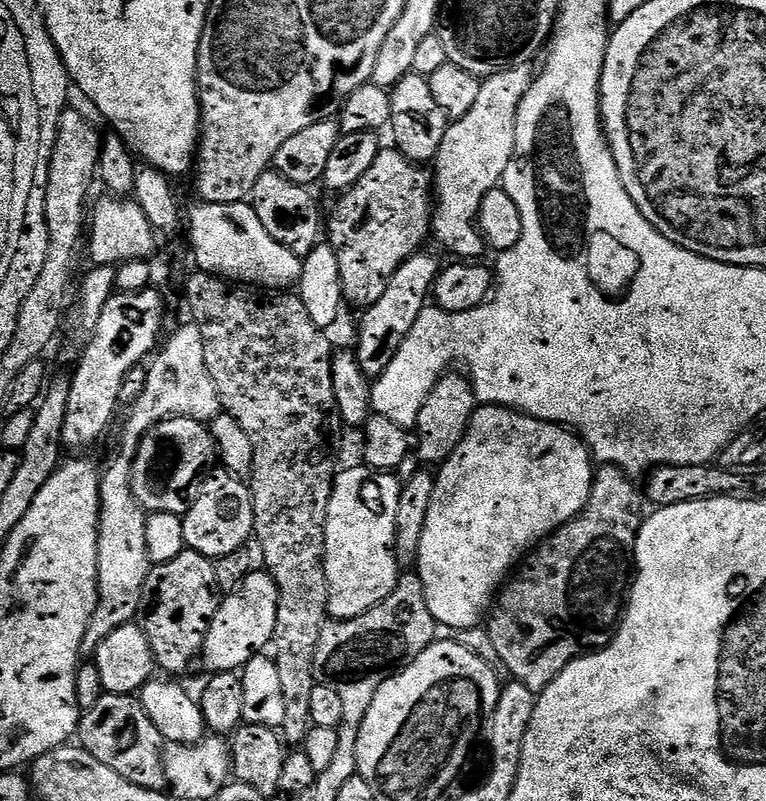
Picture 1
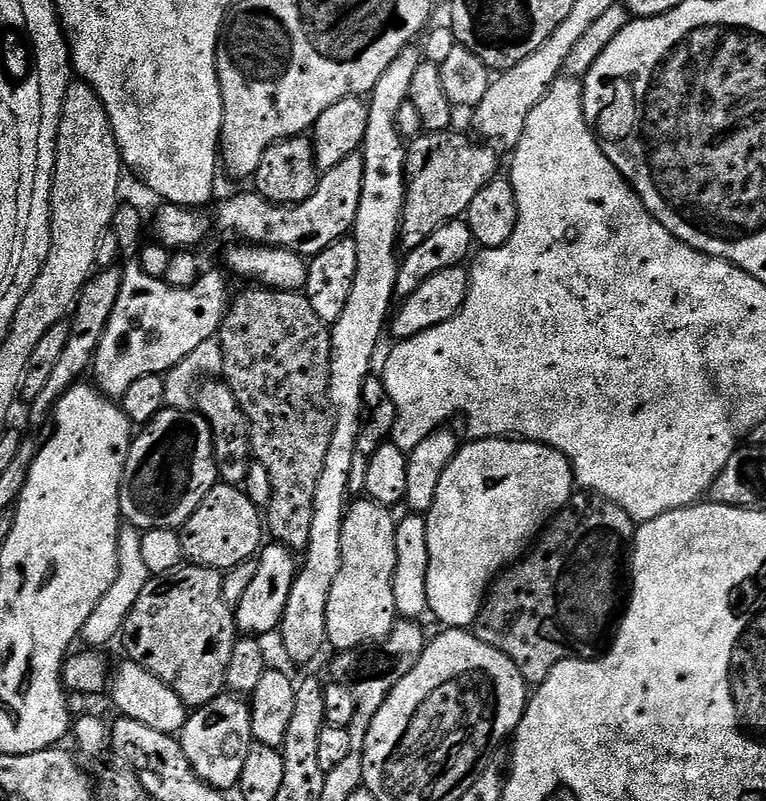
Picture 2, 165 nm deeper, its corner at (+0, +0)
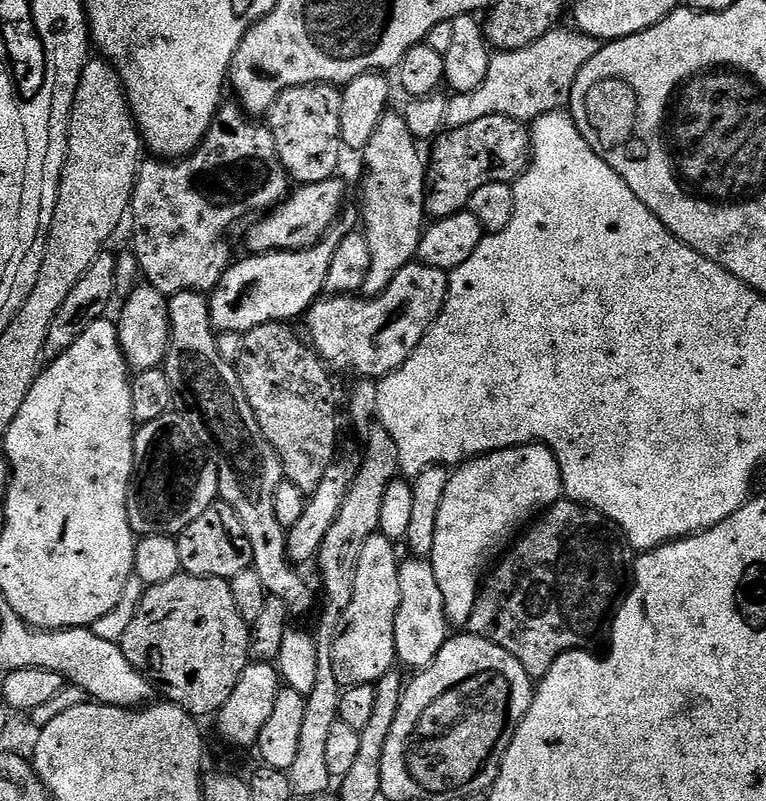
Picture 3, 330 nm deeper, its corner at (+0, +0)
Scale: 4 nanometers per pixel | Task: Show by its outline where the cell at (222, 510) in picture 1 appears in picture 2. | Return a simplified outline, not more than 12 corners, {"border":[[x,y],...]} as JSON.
{"border":[[217,482],[178,531],[187,563],[252,560],[266,536],[243,487]]}

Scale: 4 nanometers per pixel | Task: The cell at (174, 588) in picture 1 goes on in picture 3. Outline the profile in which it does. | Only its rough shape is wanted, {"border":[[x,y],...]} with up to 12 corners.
{"border":[[153,584],[119,640],[193,718],[248,669],[232,585]]}

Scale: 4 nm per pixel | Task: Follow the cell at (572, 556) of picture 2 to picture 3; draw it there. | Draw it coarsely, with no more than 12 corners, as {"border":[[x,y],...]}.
{"border":[[561,498],[511,545],[466,628],[528,676],[609,639],[628,537]]}

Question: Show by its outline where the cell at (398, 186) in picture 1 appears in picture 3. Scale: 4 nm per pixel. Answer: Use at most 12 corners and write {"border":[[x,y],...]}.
{"border":[[487,116],[436,137],[424,210],[465,211],[532,159],[525,121]]}

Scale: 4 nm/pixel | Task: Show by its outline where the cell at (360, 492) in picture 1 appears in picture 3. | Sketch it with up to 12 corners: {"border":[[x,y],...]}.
{"border":[[368,536],[332,642],[341,689],[397,663],[397,545]]}

